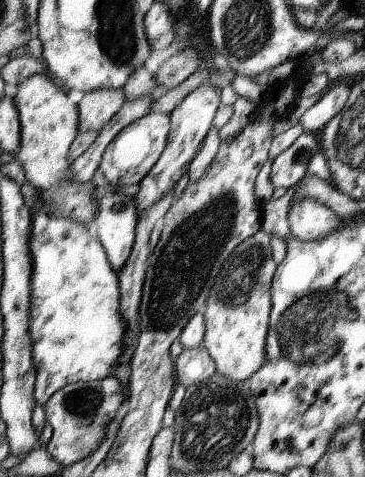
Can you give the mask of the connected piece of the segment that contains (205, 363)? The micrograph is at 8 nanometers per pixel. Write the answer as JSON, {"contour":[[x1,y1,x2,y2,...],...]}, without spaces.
{"contour":[[205,344,191,349,184,349,175,361,180,384,189,387,199,383,216,373,214,361,211,359]]}

